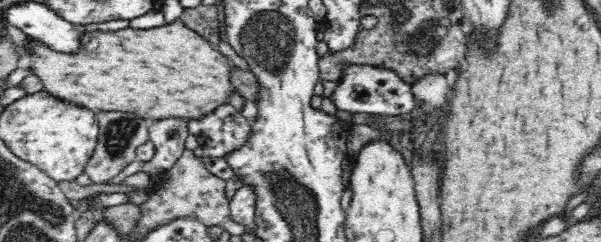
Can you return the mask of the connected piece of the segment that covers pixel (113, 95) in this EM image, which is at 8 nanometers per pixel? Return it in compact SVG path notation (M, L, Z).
M181 16L164 26L149 28L148 30L134 30L128 27L113 33L94 33L84 38L84 54L68 56L46 48L38 41L30 40L28 46L32 48L31 69L33 74L42 76L46 82L46 92L54 96L62 96L64 100L82 104L90 110L118 110L129 112L153 123L159 120L180 119L200 120L212 115L220 107L230 106L233 96L240 95L232 84L232 70L234 64L226 54L218 51L218 47L205 36L198 34L186 26Z

